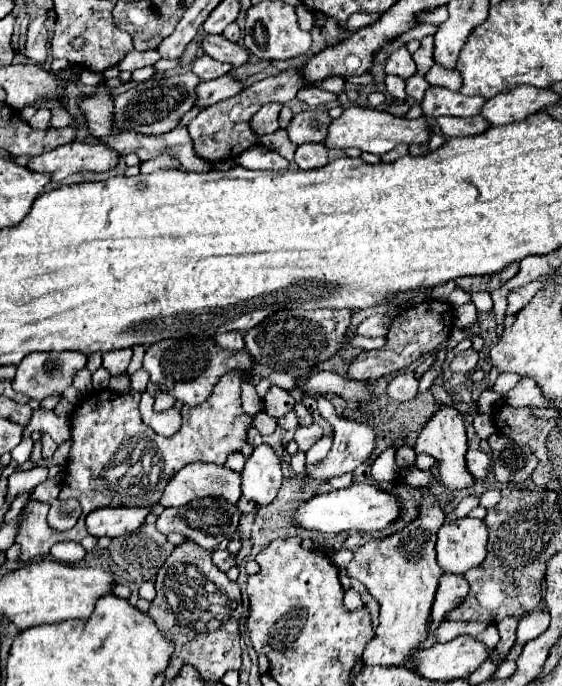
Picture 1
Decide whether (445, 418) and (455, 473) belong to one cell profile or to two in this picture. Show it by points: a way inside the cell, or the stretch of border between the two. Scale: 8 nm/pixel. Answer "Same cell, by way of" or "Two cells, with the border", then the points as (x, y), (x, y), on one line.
Same cell, by way of (452, 468)

